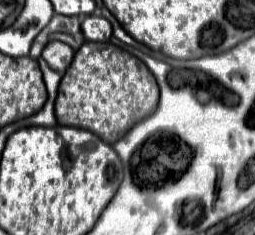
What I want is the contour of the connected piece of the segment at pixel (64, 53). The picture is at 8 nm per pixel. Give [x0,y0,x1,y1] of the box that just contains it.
[43,42,73,72]

